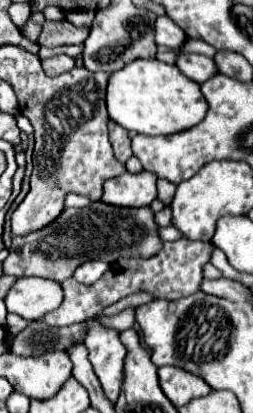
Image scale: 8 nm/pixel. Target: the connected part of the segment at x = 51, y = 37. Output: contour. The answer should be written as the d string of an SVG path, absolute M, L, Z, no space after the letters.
M68 19L62 21L44 21L44 29L40 33L38 43L42 47L58 47L58 45L82 45L88 37L88 27L76 27Z

